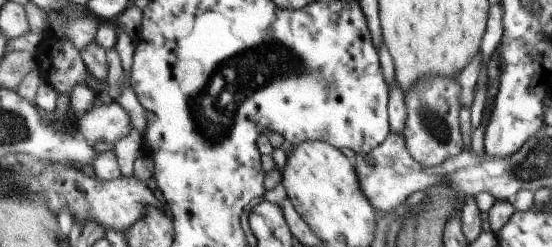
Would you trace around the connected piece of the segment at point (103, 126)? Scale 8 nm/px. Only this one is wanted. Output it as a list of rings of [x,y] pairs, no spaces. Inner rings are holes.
[[[118,101],[96,105],[76,125],[89,143],[105,141],[114,145],[135,129],[130,113]]]

